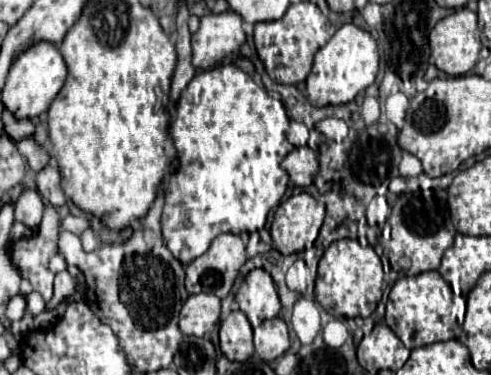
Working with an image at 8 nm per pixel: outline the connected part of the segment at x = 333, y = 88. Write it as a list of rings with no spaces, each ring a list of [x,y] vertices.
[[[347,23],[335,31],[335,35],[315,55],[313,69],[307,77],[307,97],[317,107],[349,103],[359,91],[367,89],[379,71],[379,53],[375,39],[353,23]]]

